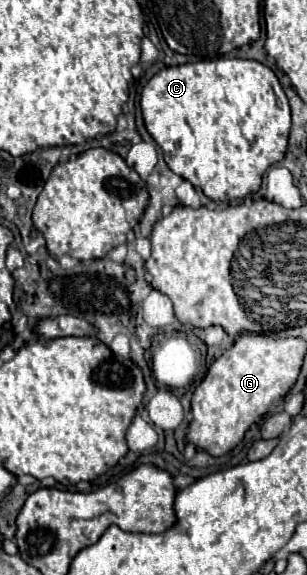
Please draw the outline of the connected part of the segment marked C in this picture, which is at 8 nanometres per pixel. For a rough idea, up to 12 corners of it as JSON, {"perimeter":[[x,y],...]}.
{"perimeter":[[229,56],[142,91],[168,167],[214,201],[282,161],[276,73]]}

